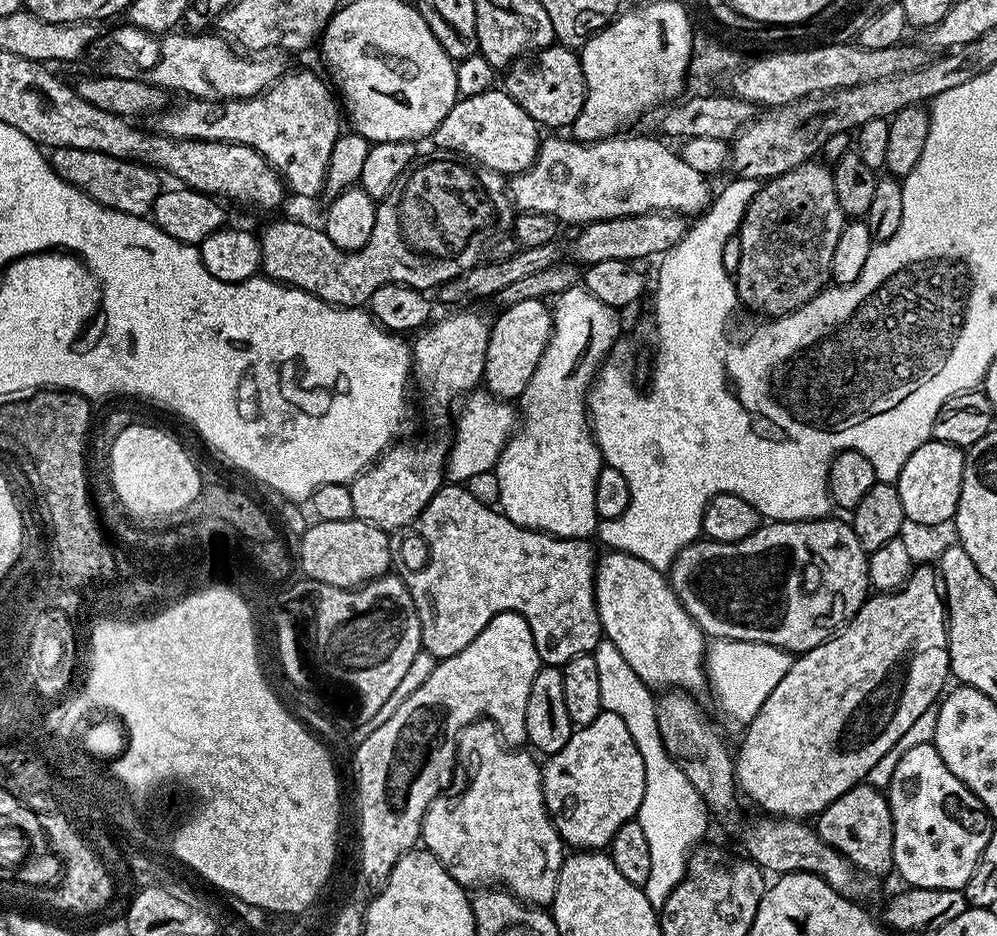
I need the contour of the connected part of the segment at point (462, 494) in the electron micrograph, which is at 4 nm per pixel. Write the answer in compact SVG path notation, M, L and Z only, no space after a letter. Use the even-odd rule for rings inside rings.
M448 482L439 488L437 493L430 498L430 502L425 509L418 514L416 520L409 522L398 534L393 535L390 540L392 546L392 563L395 575L404 581L404 585L410 590L414 598L414 606L418 610L420 619L420 647L428 652L437 661L450 658L458 654L482 630L492 619L503 612L517 612L530 626L530 634L534 634L534 646L540 655L541 665L563 666L570 658L575 656L586 656L592 654L602 639L602 629L600 626L600 615L596 609L596 565L598 563L598 552L591 548L588 540L564 540L560 536L552 536L548 532L535 532L533 528L520 528L510 518L506 518L504 513L497 510L493 505L483 504L474 494L470 494L467 487L460 482Z

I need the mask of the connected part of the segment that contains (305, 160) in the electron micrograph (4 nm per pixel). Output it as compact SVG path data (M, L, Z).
M289 71L271 88L248 99L208 101L188 98L184 100L185 104L173 103L159 113L159 131L165 136L173 136L175 140L213 140L250 146L268 159L291 191L293 188L300 196L319 197L324 190L324 175L330 162L330 152L334 150L336 139L342 135L342 108L337 97L336 100L332 97L333 89L329 88L312 72Z

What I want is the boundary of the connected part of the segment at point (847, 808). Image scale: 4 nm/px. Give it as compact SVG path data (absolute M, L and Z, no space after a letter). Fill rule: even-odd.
M867 782L855 784L846 794L842 794L830 806L826 806L815 817L814 827L822 842L834 846L851 864L869 877L884 876L893 871L892 847L894 830L892 829L892 811L887 795L881 789Z

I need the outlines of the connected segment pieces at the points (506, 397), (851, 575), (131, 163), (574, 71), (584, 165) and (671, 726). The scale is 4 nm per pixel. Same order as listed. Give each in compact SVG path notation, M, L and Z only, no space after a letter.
M544 300L514 302L503 309L497 320L491 321L482 384L493 396L505 402L515 401L526 390L530 378L534 378L552 333L552 308L546 305Z
M825 518L822 520L778 520L768 522L761 526L750 538L742 538L742 542L733 544L719 544L707 538L701 538L694 544L687 544L670 565L670 583L678 602L682 602L684 609L694 618L705 637L717 640L745 640L750 643L766 643L772 647L784 649L789 654L809 652L819 644L824 644L835 636L853 614L859 610L870 595L868 583L868 558L869 553L858 542L851 523Z
M53 148L50 152L50 163L59 176L94 198L94 202L126 214L147 217L162 191L161 173L135 160L119 160L110 154L94 150Z
M557 43L521 56L508 65L502 76L502 88L510 98L514 98L514 102L518 102L518 106L522 106L522 110L526 110L526 114L530 114L537 125L545 129L567 129L578 118L586 95L579 55L573 49Z
M632 134L591 142L545 139L534 163L508 180L513 205L520 212L550 214L561 225L576 226L647 212L700 214L707 209L714 196L708 189L709 177L687 164L679 151L671 152L663 139L652 134L628 135Z
M668 690L661 696L655 701L658 732L670 759L678 766L678 770L682 770L682 774L686 774L686 778L690 778L690 786L698 790L709 813L715 819L717 816L720 820L729 820L732 824L738 823L740 804L736 801L738 785L733 753L731 751L728 753L723 738L712 729L711 722L696 705L695 695L683 690Z

